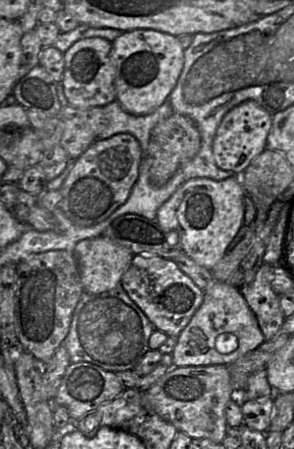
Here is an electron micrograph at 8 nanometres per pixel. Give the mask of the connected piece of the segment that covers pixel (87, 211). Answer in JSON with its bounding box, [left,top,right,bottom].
[58,133,141,226]

